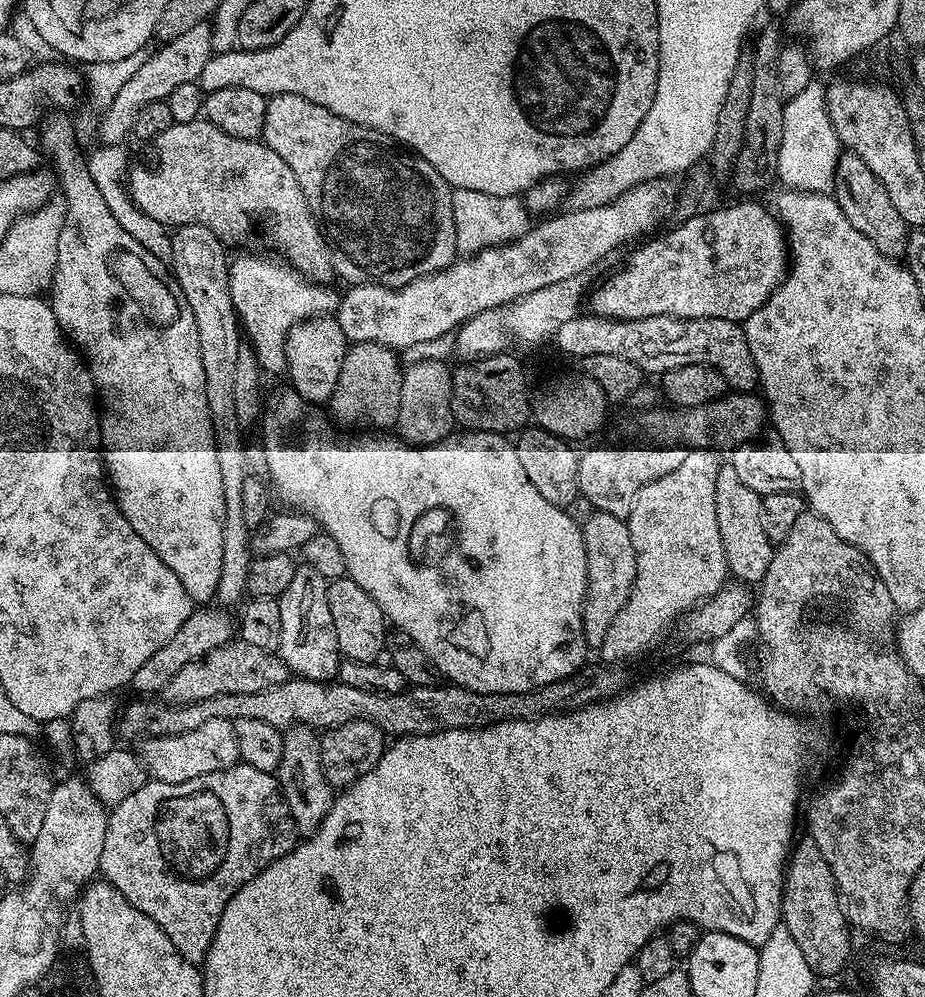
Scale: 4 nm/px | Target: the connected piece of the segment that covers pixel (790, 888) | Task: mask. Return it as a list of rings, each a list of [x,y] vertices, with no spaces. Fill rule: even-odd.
[[[810,838],[795,845],[784,870],[784,897],[780,903],[782,926],[790,930],[798,950],[802,950],[803,967],[817,977],[836,976],[848,964],[852,952],[852,936],[844,909],[840,907],[840,894],[836,890],[834,874],[826,866],[826,858]]]

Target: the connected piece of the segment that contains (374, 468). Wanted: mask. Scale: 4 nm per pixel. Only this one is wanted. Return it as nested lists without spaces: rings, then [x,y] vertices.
[[[295,390],[287,391],[278,393],[276,401],[269,408],[267,405],[266,408],[268,425],[264,428],[264,456],[268,459],[268,470],[272,474],[273,481],[271,480],[271,483],[274,485],[275,495],[279,499],[281,496],[288,503],[285,505],[289,509],[299,510],[306,515],[313,516],[319,527],[323,531],[328,532],[330,538],[334,538],[334,542],[338,542],[338,546],[341,547],[342,554],[346,558],[346,566],[348,567],[346,574],[348,577],[354,582],[358,582],[358,586],[362,586],[362,590],[366,590],[372,595],[374,602],[378,602],[378,606],[384,611],[385,617],[399,631],[410,634],[410,638],[414,638],[414,642],[418,642],[418,646],[422,646],[422,650],[426,650],[426,654],[430,654],[430,662],[434,662],[434,666],[438,666],[440,675],[445,681],[454,683],[459,688],[474,690],[482,694],[518,694],[519,692],[533,692],[535,688],[541,688],[550,682],[564,680],[566,677],[573,676],[574,673],[581,671],[585,667],[584,659],[590,655],[590,649],[584,637],[584,627],[582,626],[582,610],[584,609],[584,595],[586,594],[586,546],[584,545],[584,533],[578,520],[576,524],[575,518],[571,516],[571,511],[554,506],[554,502],[546,502],[546,498],[542,498],[542,494],[538,494],[538,489],[535,488],[534,482],[530,482],[530,474],[526,474],[526,470],[518,463],[518,454],[515,447],[509,441],[507,444],[504,441],[507,439],[503,435],[495,432],[469,431],[467,434],[464,434],[461,440],[448,438],[439,444],[425,444],[423,446],[413,446],[407,442],[401,442],[399,439],[396,439],[397,441],[364,440],[361,444],[339,444],[334,437],[327,436],[322,429],[316,428],[317,409],[307,403]]]

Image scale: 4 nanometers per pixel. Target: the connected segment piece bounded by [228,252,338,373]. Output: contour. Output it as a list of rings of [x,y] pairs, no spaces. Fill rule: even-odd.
[[[248,252],[228,265],[230,298],[239,327],[250,343],[250,350],[265,373],[283,373],[288,367],[286,338],[289,332],[313,316],[335,313],[338,292],[320,282],[313,282],[293,268],[287,260],[272,254],[259,256]]]

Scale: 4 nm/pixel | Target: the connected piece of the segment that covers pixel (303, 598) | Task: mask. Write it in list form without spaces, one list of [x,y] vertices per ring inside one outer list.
[[[301,563],[297,567],[290,586],[278,597],[282,610],[282,642],[278,649],[278,655],[284,659],[284,665],[289,673],[306,680],[331,681],[340,670],[340,647],[338,646],[338,634],[334,634],[334,618],[330,618],[330,602],[328,601],[329,581],[318,574],[318,570],[311,568],[309,564]]]

